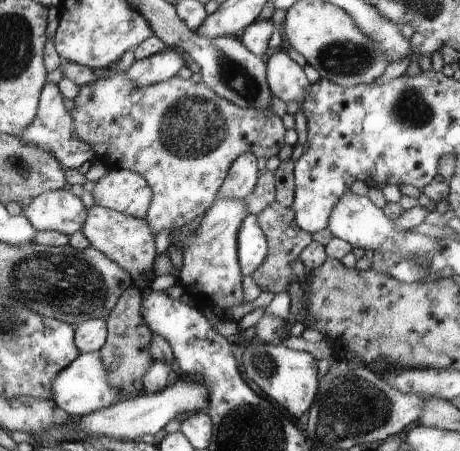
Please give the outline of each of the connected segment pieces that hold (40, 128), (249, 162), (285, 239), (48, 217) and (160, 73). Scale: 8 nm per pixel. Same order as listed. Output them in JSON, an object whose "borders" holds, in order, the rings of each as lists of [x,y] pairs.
{"borders":[[[[48,81],[41,90],[40,106],[37,108],[37,118],[25,128],[18,137],[22,137],[31,146],[42,147],[52,153],[62,164],[62,168],[78,168],[84,162],[96,158],[94,149],[85,140],[79,139],[73,125],[71,112],[66,110],[64,96],[57,82]]],[[[247,152],[238,156],[229,168],[229,175],[225,176],[217,192],[218,199],[245,199],[257,186],[260,171],[257,166],[257,156]]],[[[278,201],[270,203],[264,210],[261,210],[257,214],[257,221],[269,242],[269,254],[266,255],[258,270],[253,272],[252,278],[262,292],[275,292],[277,294],[287,291],[291,294],[292,291],[288,285],[291,285],[292,276],[297,277],[296,271],[292,270],[291,264],[299,257],[304,247],[313,241],[312,235],[302,230],[295,223],[295,214],[291,207],[285,207]]],[[[66,189],[46,191],[38,195],[22,213],[38,231],[58,231],[70,236],[82,230],[87,209],[80,197]]],[[[166,48],[148,58],[136,59],[128,70],[122,72],[122,75],[139,87],[149,87],[176,76],[188,61],[181,50]]]]}

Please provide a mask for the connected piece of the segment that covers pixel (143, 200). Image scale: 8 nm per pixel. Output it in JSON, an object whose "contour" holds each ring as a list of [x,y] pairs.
{"contour":[[[111,169],[95,182],[91,192],[95,204],[126,213],[133,217],[145,217],[153,200],[149,181],[130,169]]]}

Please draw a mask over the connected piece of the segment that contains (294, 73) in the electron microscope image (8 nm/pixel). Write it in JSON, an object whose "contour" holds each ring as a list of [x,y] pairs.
{"contour":[[[281,51],[270,56],[265,65],[267,85],[273,96],[284,102],[291,100],[296,110],[302,109],[301,104],[311,85],[302,66]]]}

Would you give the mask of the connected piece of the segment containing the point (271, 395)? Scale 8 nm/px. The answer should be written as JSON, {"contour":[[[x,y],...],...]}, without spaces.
{"contour":[[[258,339],[252,341],[240,353],[245,375],[268,399],[278,402],[291,418],[300,419],[314,404],[318,394],[320,377],[317,360],[306,351],[297,351],[284,345],[266,344]]]}

